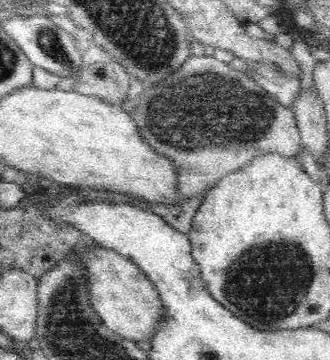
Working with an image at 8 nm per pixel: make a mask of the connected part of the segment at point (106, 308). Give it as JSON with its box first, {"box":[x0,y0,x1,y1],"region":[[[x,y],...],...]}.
{"box":[81,247,165,341],"region":[[[96,247],[94,251],[90,249],[81,260],[83,260],[83,266],[86,266],[86,275],[88,275],[86,280],[89,303],[102,319],[104,326],[129,341],[144,341],[153,337],[157,331],[157,326],[165,320],[163,320],[163,304],[158,296],[158,291],[146,279],[146,275],[132,261],[120,256],[113,250],[102,247]]]}

